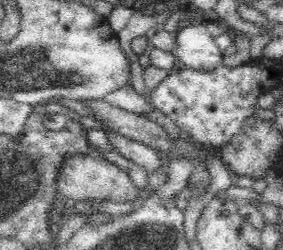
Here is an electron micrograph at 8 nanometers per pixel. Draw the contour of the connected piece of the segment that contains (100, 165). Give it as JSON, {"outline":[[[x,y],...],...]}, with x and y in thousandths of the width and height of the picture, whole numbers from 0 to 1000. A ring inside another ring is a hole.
{"outline":[[[272,612],[272,620],[244,620],[237,636],[216,644],[208,684],[201,684],[198,768],[240,792],[258,812],[286,808],[477,808],[488,756],[470,732],[449,688],[406,664],[396,648],[353,632],[346,620],[318,620],[314,612]]]}

